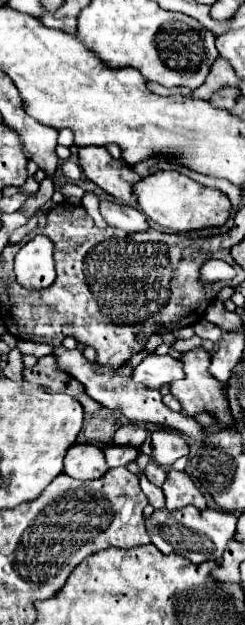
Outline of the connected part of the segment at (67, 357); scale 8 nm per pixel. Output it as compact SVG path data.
M63 346L53 348L53 356L57 358L59 370L65 370L69 376L73 376L77 382L81 382L81 384L85 386L85 392L87 392L95 402L99 402L101 406L111 408L111 410L119 410L119 412L125 414L129 420L153 422L153 424L161 424L161 426L179 430L179 432L187 434L189 438L193 438L193 440L199 442L199 444L205 440L205 436L203 436L203 432L201 432L201 426L199 426L193 418L169 410L169 408L163 404L159 390L149 390L149 388L145 388L145 386L141 386L141 384L135 384L135 382L131 380L131 368L113 370L113 368L101 366L99 362L89 362L89 360L83 356L81 350L67 350L67 348L63 348Z

